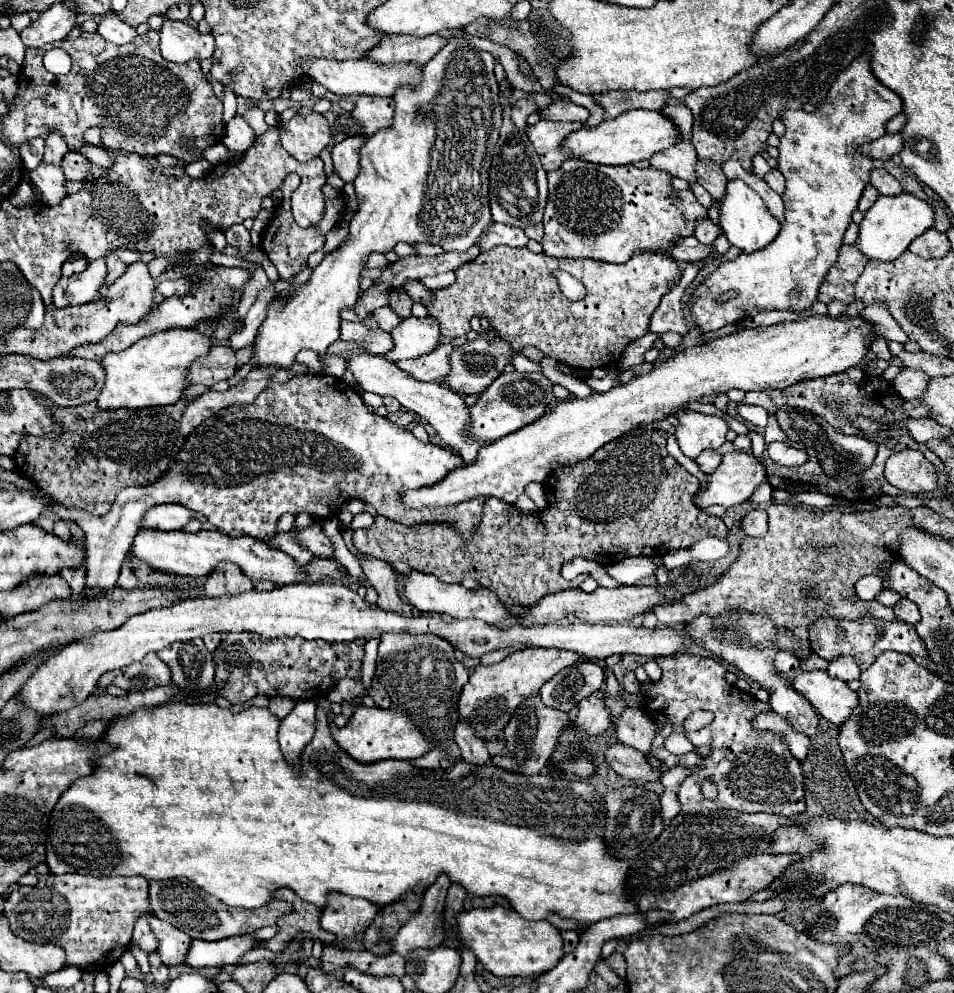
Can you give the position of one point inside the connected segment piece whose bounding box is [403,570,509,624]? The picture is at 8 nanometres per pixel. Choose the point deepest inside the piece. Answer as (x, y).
(425, 592)

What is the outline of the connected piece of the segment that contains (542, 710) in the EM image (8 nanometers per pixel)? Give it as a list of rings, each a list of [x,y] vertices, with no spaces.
[[[539,694],[525,698],[523,704],[515,710],[507,728],[503,728],[503,732],[501,732],[501,736],[505,736],[505,740],[507,740],[505,752],[499,754],[499,756],[493,756],[491,764],[499,770],[507,770],[507,772],[513,772],[513,774],[525,774],[525,776],[541,774],[541,770],[547,768],[549,758],[555,750],[555,738],[559,736],[561,728],[565,728],[569,722],[571,720],[565,712],[547,708],[541,702]]]

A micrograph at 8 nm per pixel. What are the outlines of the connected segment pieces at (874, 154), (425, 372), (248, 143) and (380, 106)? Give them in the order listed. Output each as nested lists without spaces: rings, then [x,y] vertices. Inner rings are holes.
[[[885,134],[879,140],[863,144],[859,152],[871,160],[889,160],[893,154],[901,152],[901,148],[903,148],[903,142],[899,134]]]
[[[445,342],[439,344],[431,354],[411,358],[411,360],[399,360],[399,368],[411,374],[417,380],[423,382],[443,382],[443,378],[449,372],[449,356],[453,352],[453,344]]]
[[[235,116],[231,122],[227,122],[223,144],[229,150],[239,150],[239,154],[243,154],[253,146],[255,140],[257,140],[255,132],[251,130],[251,126],[247,122],[243,122],[241,116]]]
[[[357,96],[353,118],[359,126],[363,126],[363,132],[367,136],[375,134],[381,128],[387,128],[393,120],[393,98],[381,98],[381,96]]]

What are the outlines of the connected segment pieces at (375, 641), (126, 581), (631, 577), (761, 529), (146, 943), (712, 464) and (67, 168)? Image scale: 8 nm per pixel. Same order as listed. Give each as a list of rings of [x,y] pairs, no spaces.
[[[369,638],[365,642],[365,658],[363,658],[363,694],[367,695],[373,682],[373,674],[375,674],[375,660],[377,660],[377,646],[379,646],[379,638]]]
[[[123,562],[123,570],[119,574],[119,580],[117,580],[119,586],[127,588],[127,590],[133,590],[137,586],[137,578],[135,578],[135,572],[131,570],[131,562]]]
[[[639,556],[639,558],[625,558],[613,566],[607,566],[607,572],[621,584],[637,584],[637,580],[657,576],[657,570],[663,566],[663,558],[653,556]]]
[[[755,508],[751,510],[743,520],[741,520],[741,528],[747,536],[753,538],[761,538],[763,534],[767,534],[767,512],[763,508]]]
[[[143,916],[143,918],[139,918],[139,920],[135,922],[133,944],[139,946],[145,954],[153,954],[153,952],[155,952],[155,948],[157,948],[157,940],[155,940],[155,936],[153,936],[149,924],[147,924],[147,916]]]
[[[703,450],[703,454],[699,454],[699,458],[695,458],[695,462],[705,474],[711,474],[719,466],[721,456],[715,450]]]
[[[69,152],[63,156],[61,168],[65,172],[67,182],[75,180],[87,180],[89,178],[89,160],[79,152]]]

